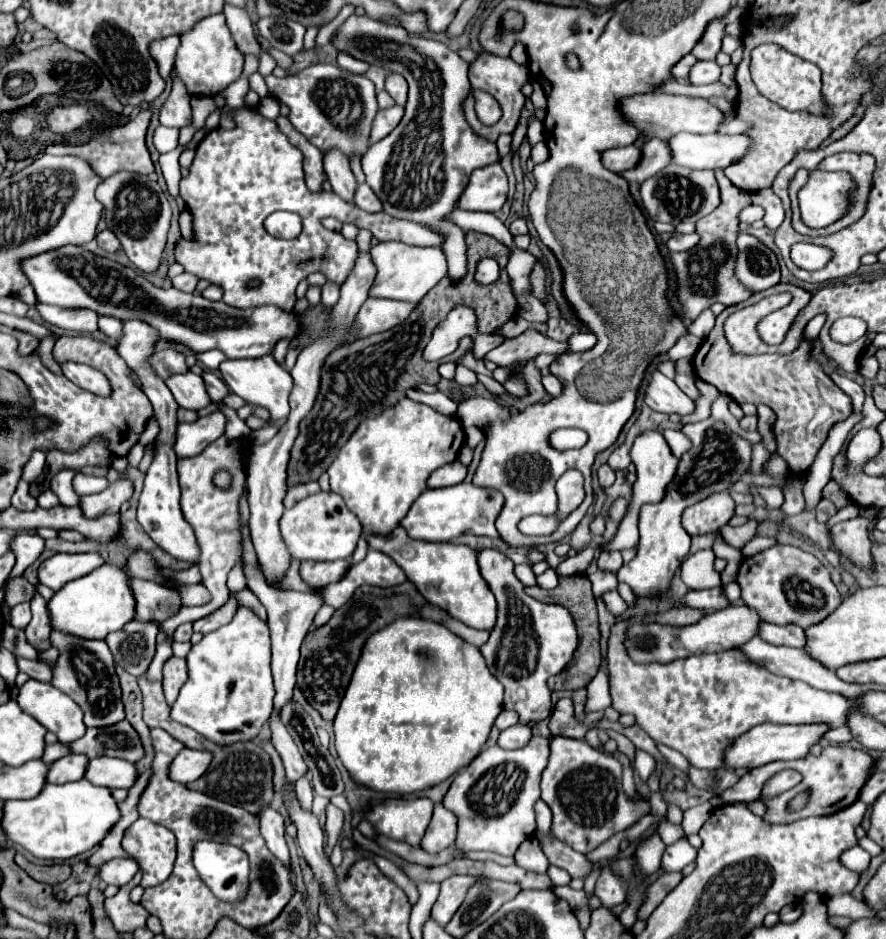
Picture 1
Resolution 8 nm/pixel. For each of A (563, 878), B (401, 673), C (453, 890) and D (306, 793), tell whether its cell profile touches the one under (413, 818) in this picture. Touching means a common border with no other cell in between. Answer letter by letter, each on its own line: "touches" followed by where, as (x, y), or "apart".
A: apart
B: touches (401, 794)
C: apart
D: apart

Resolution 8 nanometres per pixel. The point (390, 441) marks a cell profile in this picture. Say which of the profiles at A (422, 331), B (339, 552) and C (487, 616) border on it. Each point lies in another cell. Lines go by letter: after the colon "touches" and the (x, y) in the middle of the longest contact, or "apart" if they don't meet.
A: touches (359, 424)
B: touches (349, 509)
C: touches (382, 534)

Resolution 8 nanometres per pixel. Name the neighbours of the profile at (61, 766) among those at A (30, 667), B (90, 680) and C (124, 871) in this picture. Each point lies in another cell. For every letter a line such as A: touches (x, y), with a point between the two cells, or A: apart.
A: apart
B: apart
C: apart

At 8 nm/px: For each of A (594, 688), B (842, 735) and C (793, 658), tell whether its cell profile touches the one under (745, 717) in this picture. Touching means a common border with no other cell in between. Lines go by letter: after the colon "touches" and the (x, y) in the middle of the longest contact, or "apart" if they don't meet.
A: touches (608, 686)
B: touches (836, 727)
C: touches (792, 678)

